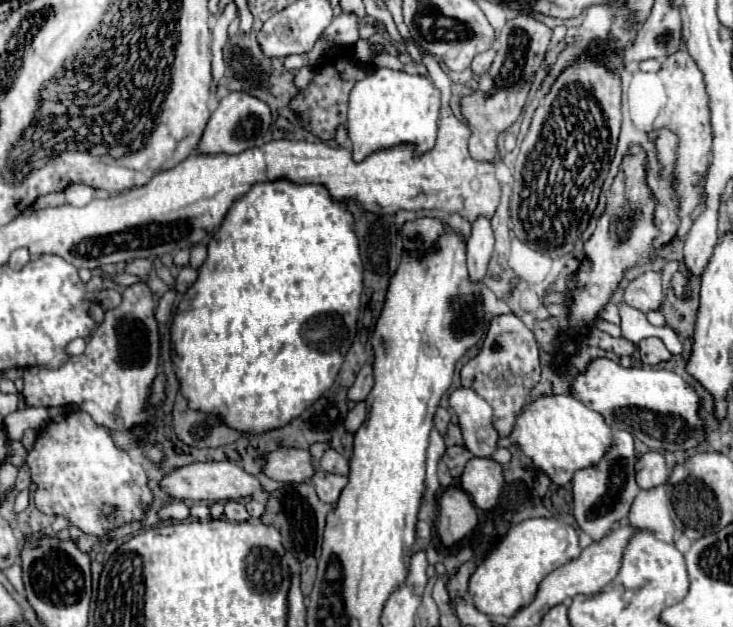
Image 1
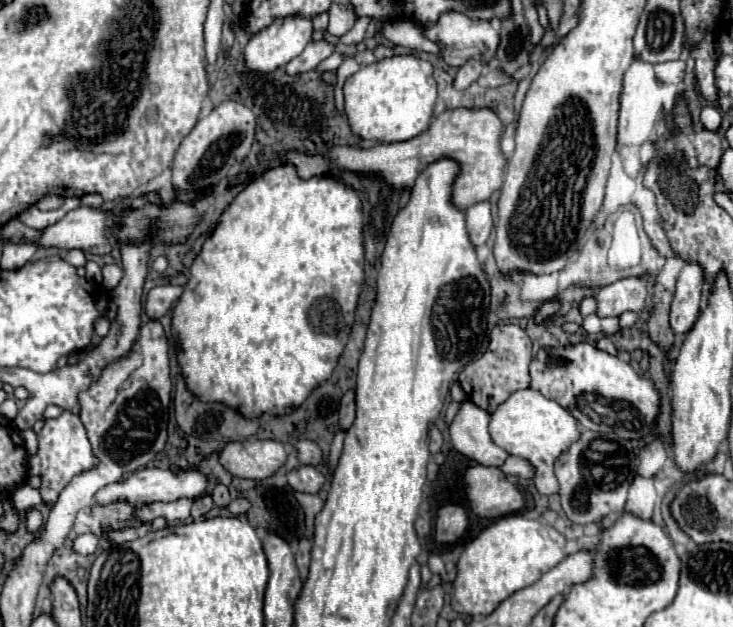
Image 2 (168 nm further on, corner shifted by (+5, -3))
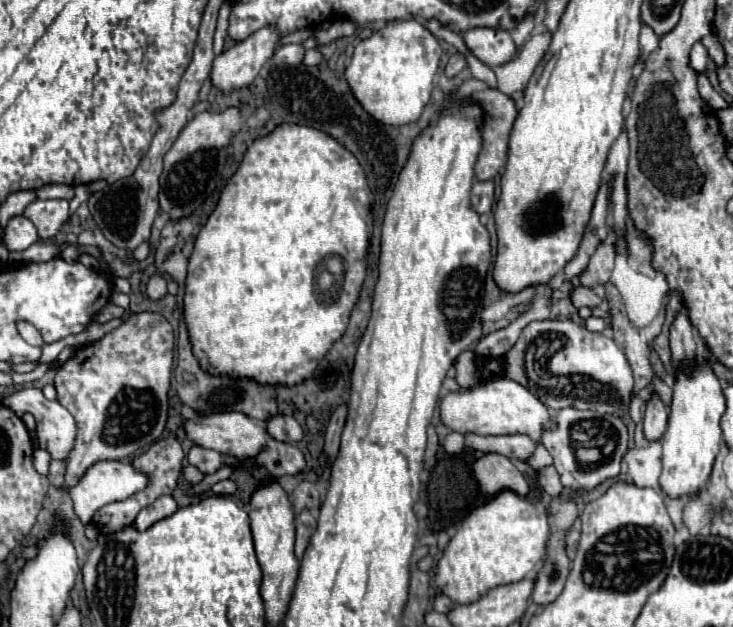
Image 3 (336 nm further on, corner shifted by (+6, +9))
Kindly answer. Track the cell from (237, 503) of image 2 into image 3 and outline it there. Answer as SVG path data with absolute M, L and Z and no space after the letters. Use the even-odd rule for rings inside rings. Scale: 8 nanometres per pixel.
M221 480L217 484L213 484L213 494L221 494L221 496L231 496L237 492L237 486L233 480Z

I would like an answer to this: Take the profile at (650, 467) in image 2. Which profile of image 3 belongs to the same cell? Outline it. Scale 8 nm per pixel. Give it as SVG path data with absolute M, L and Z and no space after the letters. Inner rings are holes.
M651 396L651 400L647 402L645 418L643 418L645 438L651 440L651 442L661 440L665 430L667 430L667 410L657 396Z

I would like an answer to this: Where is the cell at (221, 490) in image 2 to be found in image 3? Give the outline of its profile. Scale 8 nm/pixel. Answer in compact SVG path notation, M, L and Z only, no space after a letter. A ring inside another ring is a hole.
M193 446L191 452L187 454L187 460L191 466L199 468L203 474L215 474L223 466L223 456L215 450Z

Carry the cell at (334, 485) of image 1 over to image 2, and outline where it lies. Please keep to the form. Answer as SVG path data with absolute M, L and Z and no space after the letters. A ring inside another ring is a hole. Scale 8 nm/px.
M296 466L294 470L290 470L286 474L288 484L298 490L298 492L310 492L310 494L318 494L318 490L324 484L324 476L314 468L314 466Z

